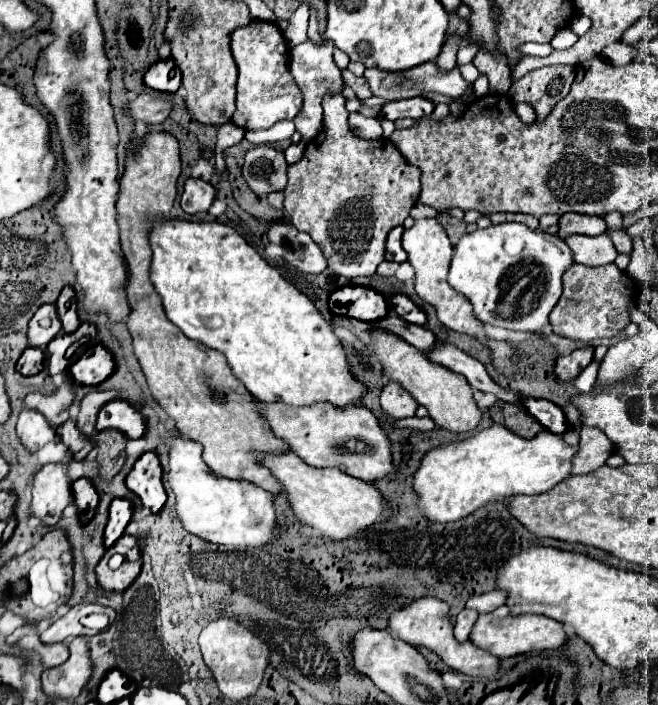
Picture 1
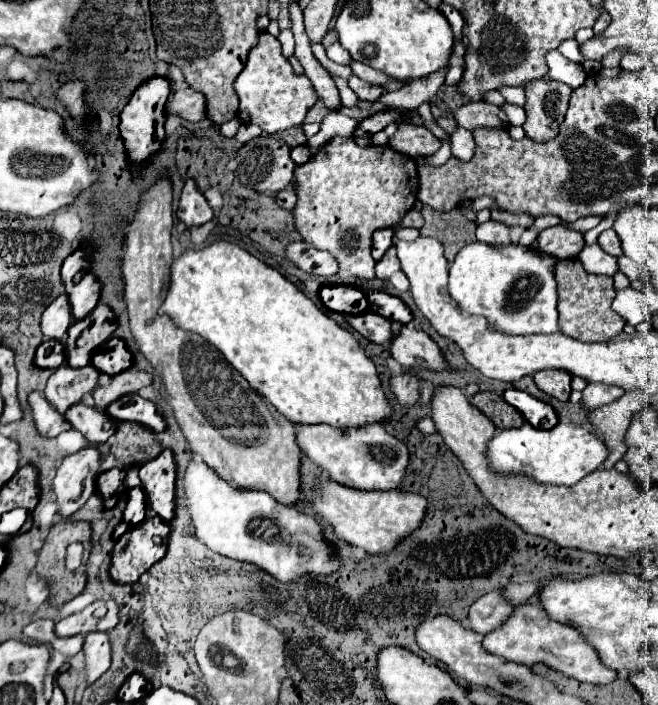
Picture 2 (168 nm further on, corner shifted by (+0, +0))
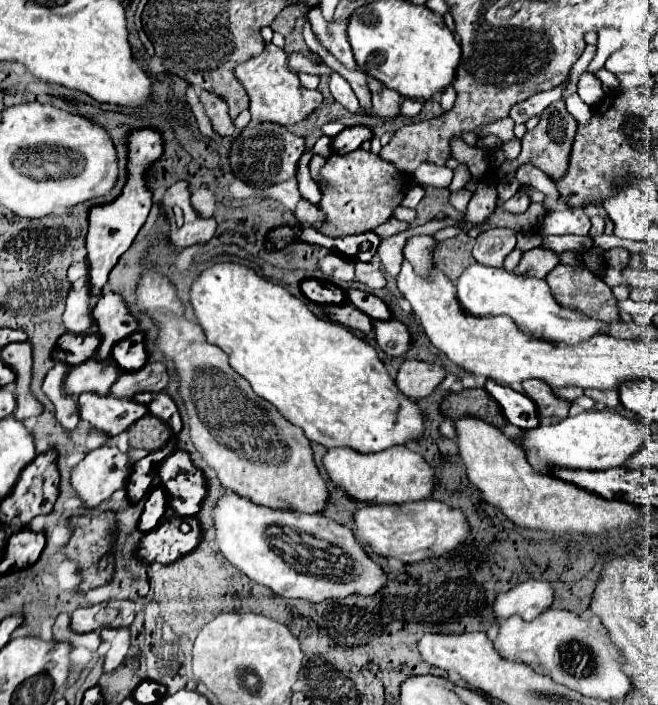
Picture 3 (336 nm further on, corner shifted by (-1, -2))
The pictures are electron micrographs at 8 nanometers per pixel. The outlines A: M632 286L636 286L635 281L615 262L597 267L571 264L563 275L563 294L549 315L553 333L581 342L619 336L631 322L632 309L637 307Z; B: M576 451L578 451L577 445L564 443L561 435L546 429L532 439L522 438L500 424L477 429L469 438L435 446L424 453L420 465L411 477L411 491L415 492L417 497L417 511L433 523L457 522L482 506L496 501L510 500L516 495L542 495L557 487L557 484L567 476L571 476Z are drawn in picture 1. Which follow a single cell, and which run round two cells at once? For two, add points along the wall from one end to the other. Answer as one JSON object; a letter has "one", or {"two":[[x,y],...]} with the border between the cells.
{"A":"one","B":"one"}

